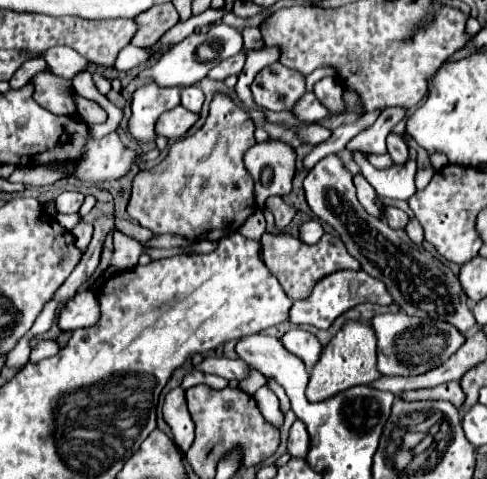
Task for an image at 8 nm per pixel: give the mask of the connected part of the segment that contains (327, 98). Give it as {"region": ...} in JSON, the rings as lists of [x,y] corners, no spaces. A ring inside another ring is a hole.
{"region":[[[324,77],[315,83],[313,92],[331,113],[343,111],[343,97],[341,97],[343,87],[337,83],[337,79]]]}

